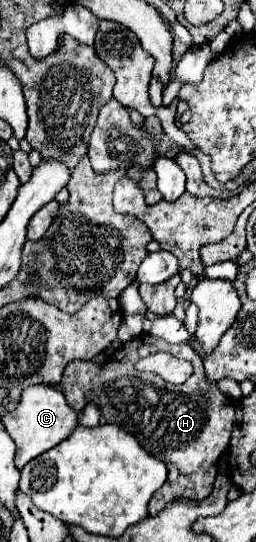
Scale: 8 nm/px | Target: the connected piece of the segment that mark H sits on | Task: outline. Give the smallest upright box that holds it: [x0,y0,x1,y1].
[61,333,235,517]

